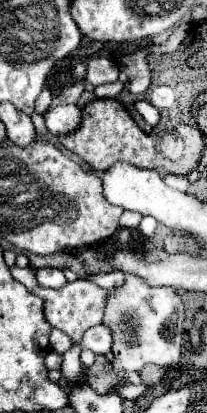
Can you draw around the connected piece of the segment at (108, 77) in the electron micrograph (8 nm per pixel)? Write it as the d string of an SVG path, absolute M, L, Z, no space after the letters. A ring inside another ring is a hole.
M92 58L88 62L88 74L86 82L90 86L100 86L100 84L110 84L118 80L118 64L108 60L108 58Z

